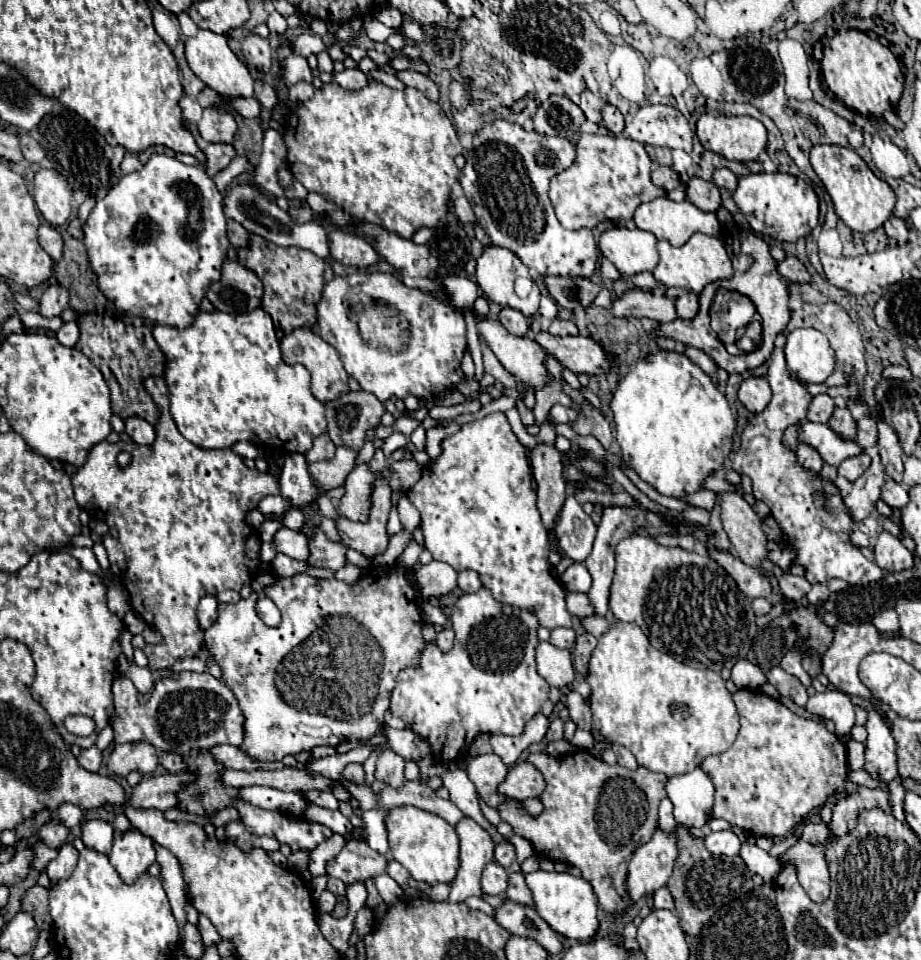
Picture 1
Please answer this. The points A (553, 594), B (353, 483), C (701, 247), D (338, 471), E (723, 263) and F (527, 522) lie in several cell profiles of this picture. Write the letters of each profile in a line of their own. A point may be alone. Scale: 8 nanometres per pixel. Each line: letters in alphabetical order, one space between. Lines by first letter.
A F
B
C E
D

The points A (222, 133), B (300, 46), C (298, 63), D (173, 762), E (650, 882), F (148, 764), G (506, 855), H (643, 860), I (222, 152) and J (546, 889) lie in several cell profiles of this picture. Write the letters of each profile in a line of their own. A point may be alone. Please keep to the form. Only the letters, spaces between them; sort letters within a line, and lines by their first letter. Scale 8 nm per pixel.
A
B
C
D
E H
F
G
I
J

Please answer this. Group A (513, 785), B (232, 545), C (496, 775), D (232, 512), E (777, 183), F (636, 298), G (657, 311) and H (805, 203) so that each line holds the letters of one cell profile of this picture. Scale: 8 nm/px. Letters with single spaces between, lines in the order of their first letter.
A
B D
C
E H
F G

